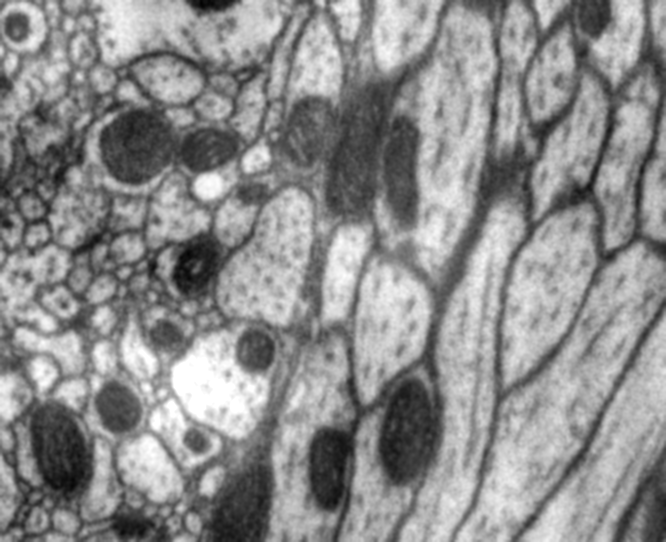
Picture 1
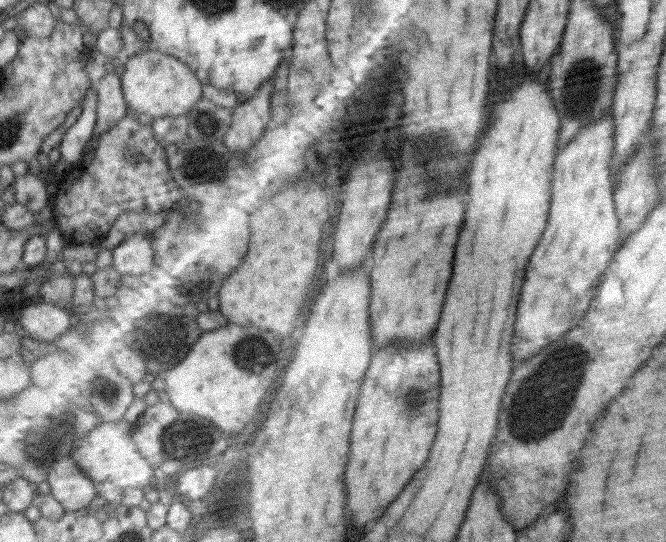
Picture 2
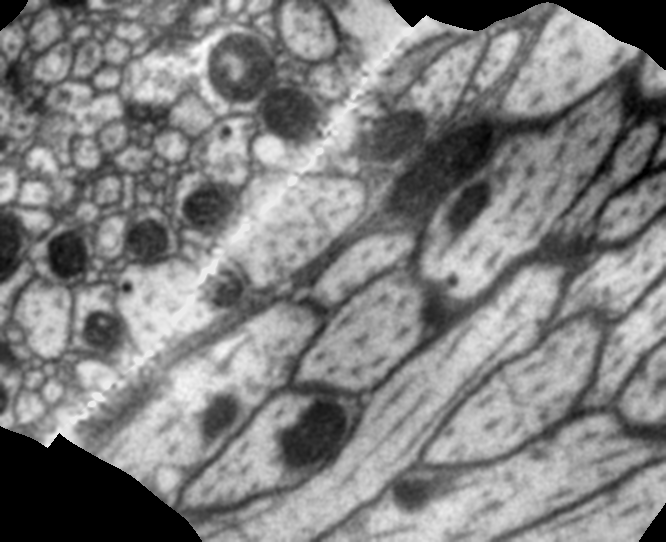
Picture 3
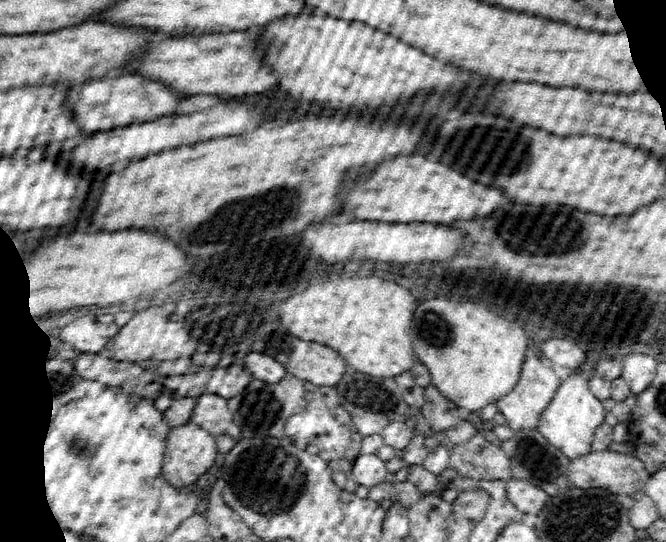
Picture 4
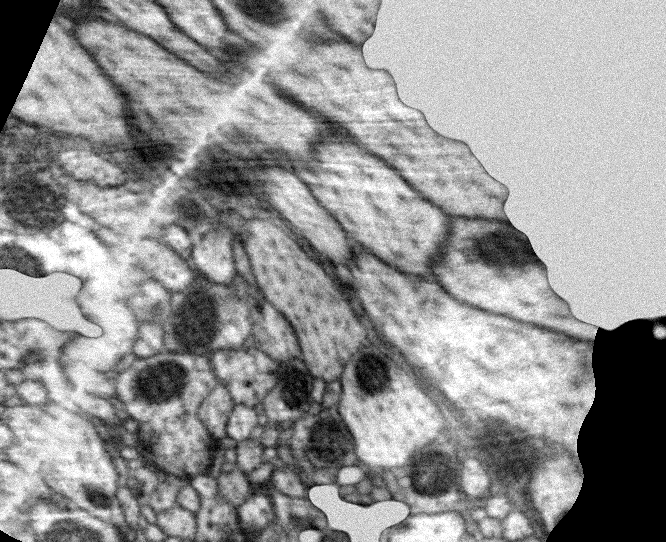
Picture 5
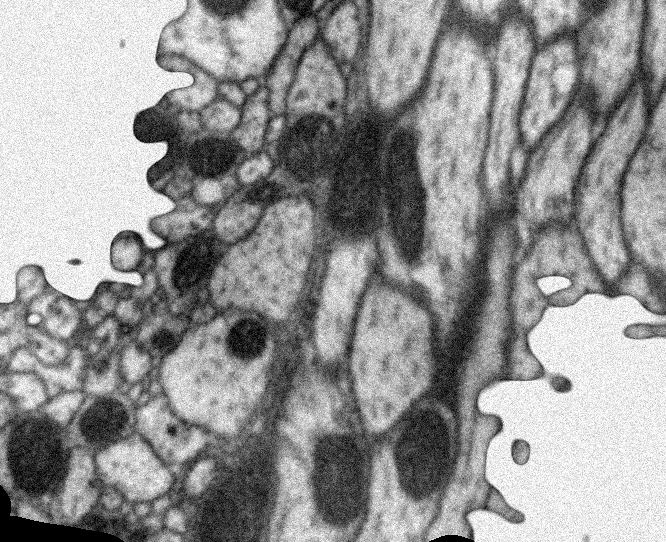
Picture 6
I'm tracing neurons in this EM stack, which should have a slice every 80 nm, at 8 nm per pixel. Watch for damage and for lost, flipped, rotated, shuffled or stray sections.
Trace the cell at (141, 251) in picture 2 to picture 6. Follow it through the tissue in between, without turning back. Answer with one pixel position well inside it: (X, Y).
(125, 255)

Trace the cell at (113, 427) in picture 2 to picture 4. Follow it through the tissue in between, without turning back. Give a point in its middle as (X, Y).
(568, 423)

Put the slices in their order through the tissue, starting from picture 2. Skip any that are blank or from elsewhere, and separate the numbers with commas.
2, 5, 3, 1, 6, 4

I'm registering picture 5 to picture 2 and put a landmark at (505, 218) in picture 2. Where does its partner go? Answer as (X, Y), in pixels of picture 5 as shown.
(358, 93)

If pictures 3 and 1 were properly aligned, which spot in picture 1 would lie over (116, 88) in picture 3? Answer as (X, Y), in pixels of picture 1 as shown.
(51, 239)

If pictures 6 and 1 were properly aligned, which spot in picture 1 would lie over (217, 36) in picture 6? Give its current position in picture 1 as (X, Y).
(207, 25)

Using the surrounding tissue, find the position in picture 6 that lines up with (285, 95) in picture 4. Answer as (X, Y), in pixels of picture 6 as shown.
(513, 273)

